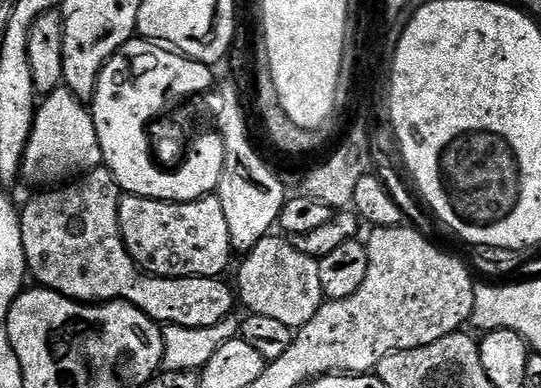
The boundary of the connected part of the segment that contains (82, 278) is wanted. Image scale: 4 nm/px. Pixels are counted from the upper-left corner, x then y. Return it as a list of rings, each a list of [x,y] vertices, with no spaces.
[[[107,167],[91,169],[59,187],[48,187],[32,197],[19,210],[24,263],[37,286],[53,289],[63,297],[81,303],[126,301],[136,305],[152,321],[164,325],[181,325],[191,329],[214,327],[222,319],[233,316],[234,289],[224,279],[214,277],[153,277],[143,272],[128,254],[120,234],[118,207],[122,190]]]

